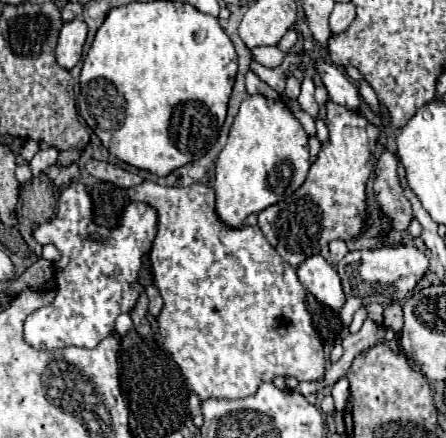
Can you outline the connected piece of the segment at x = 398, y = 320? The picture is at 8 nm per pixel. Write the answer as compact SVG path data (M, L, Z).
M387 306L383 326L391 328L391 330L395 330L399 334L401 328L403 328L403 310L397 310L397 306Z

